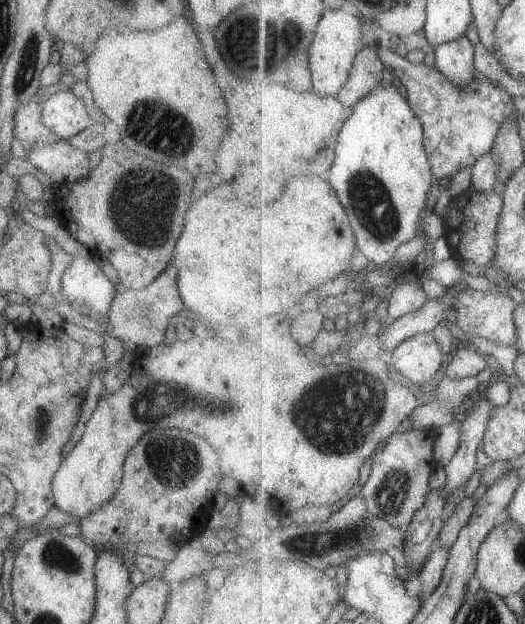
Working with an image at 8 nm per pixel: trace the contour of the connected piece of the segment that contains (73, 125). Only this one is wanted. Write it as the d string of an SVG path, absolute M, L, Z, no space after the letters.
M65 88L50 95L42 103L40 117L42 123L61 140L67 140L93 122L82 100Z

